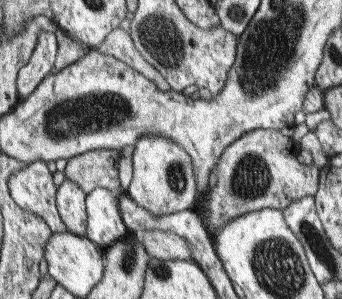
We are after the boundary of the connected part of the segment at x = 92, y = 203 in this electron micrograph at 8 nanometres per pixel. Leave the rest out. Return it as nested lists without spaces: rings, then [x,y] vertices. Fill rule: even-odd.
[[[95,188],[87,194],[86,238],[96,245],[112,246],[116,241],[126,239],[130,230],[119,211],[118,193],[107,188]]]

